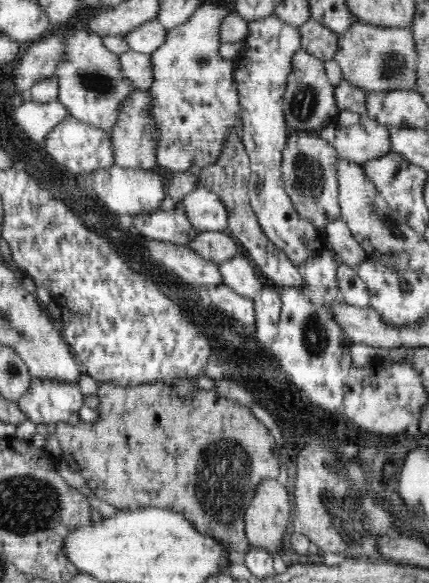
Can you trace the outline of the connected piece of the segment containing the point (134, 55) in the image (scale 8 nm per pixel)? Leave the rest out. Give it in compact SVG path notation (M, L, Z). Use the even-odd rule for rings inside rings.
M129 49L118 55L118 59L121 75L133 85L133 89L147 91L153 86L151 55Z

